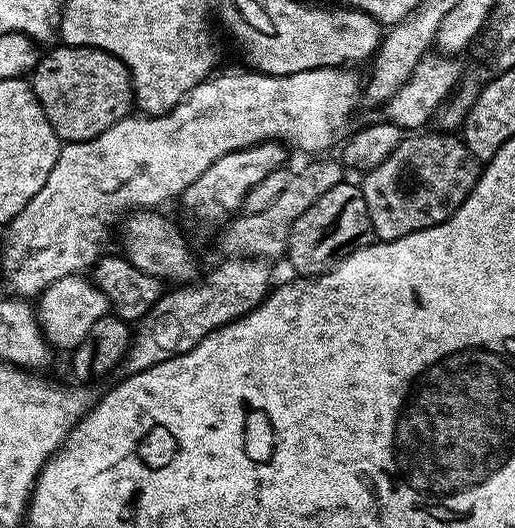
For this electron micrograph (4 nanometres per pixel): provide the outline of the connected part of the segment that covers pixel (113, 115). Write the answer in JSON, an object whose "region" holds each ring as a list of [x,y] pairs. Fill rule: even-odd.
{"region":[[[59,44],[43,56],[32,72],[34,94],[59,142],[87,141],[131,116],[135,108],[130,68],[104,50]]]}

